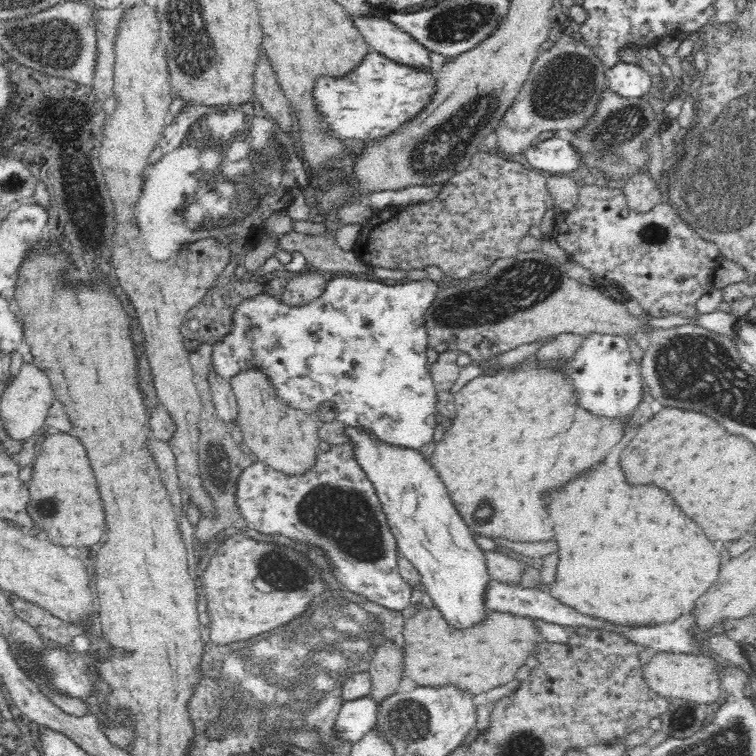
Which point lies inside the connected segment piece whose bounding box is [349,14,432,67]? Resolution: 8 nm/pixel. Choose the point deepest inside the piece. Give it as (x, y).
(384, 37)

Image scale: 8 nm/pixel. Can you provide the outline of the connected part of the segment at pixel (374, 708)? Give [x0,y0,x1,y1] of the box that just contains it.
[336,695,379,744]

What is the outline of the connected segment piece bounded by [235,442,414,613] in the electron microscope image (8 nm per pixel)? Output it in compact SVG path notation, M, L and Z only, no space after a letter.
M351 443L331 445L328 451L318 452L316 464L306 474L290 476L260 461L252 463L238 475L238 480L235 482L235 498L238 515L246 520L250 528L264 535L283 535L300 544L321 548L330 561L330 573L344 588L362 595L368 601L384 606L390 612L408 613L413 609L410 597L414 587L407 584L404 577L399 574L394 535L390 533L390 527L382 513L382 505L376 497L374 487L355 461L354 446Z

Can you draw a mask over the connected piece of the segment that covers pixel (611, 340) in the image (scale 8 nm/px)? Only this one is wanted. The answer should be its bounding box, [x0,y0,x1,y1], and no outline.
[569,333,642,416]

